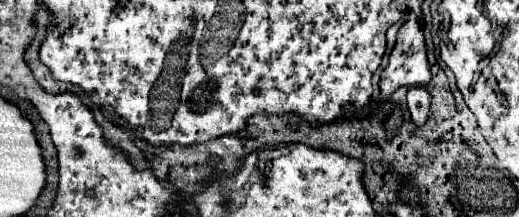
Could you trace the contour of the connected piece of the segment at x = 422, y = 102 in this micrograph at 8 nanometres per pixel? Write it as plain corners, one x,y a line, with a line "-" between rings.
410,88
408,90
408,110
410,110
414,124
422,126
430,110
430,94
424,88

